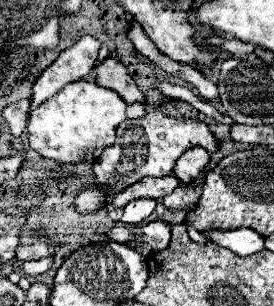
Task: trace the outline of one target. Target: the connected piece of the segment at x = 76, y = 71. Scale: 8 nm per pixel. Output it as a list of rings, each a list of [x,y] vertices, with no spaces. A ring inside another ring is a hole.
[[[81,36],[71,48],[63,50],[59,58],[41,74],[33,86],[31,108],[37,108],[47,98],[57,94],[69,82],[83,80],[97,64],[97,52],[101,42],[93,36]]]

